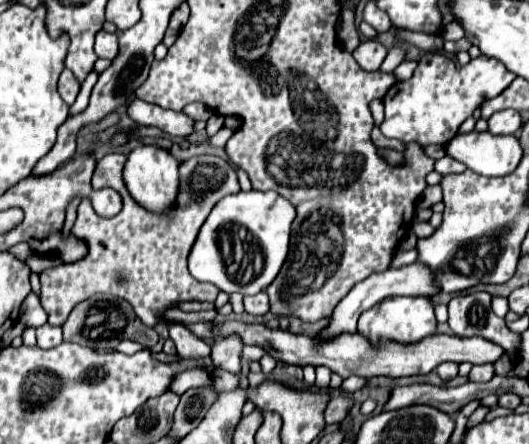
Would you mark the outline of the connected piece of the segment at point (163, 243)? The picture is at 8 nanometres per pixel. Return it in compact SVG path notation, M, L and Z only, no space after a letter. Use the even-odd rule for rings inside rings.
M106 154L102 160L98 160L92 176L92 188L112 186L122 194L124 200L122 212L114 218L102 218L94 212L90 200L82 198L78 206L78 218L70 232L86 240L88 256L74 264L62 264L52 270L44 270L40 274L40 284L42 284L40 302L48 314L48 324L62 326L78 302L90 298L96 292L106 292L128 300L134 306L138 318L146 326L154 328L156 324L168 324L170 338L174 340L180 356L184 358L208 356L210 346L204 340L196 338L186 326L178 322L168 322L166 318L162 318L162 312L176 308L180 302L188 302L188 300L206 300L206 302L216 300L218 288L214 284L204 284L194 280L186 268L186 258L196 240L200 226L208 218L214 204L228 194L240 192L236 168L228 160L220 156L208 156L208 154L184 160L180 164L180 194L174 212L152 214L142 206L138 206L138 202L130 198L130 192L124 186L122 170L126 159L125 154ZM202 166L210 166L210 174L208 178L204 178L204 182L200 180L198 174ZM120 276L124 278L122 282L118 282Z

